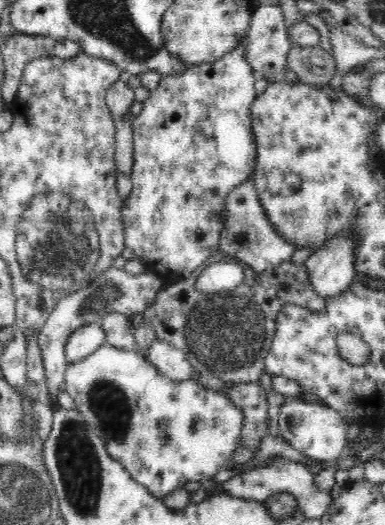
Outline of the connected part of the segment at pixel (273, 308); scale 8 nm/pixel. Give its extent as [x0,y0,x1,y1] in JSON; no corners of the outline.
[142,258,324,383]

